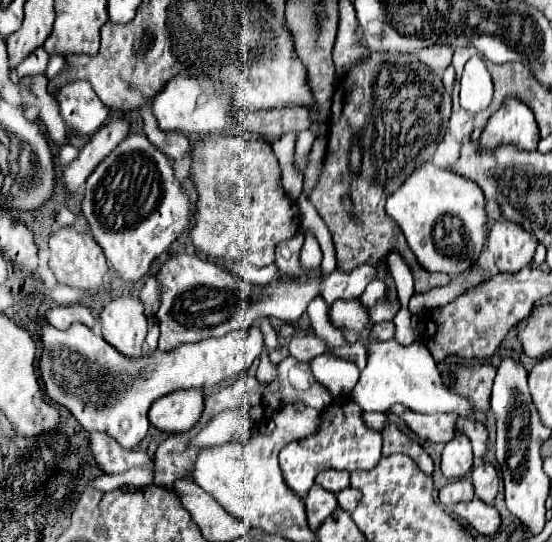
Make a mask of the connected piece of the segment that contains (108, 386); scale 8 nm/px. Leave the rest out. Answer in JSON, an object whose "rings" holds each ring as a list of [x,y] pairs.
{"rings":[[[72,324],[66,330],[42,326],[40,342],[42,354],[38,368],[48,398],[68,408],[86,432],[104,432],[122,448],[132,450],[150,428],[148,410],[154,400],[184,388],[214,386],[246,372],[262,354],[264,334],[260,326],[252,326],[248,330],[228,332],[222,338],[184,344],[174,352],[156,350],[154,354],[140,356],[138,360],[122,360],[122,356],[118,356],[102,336],[96,336],[84,324]]]}

